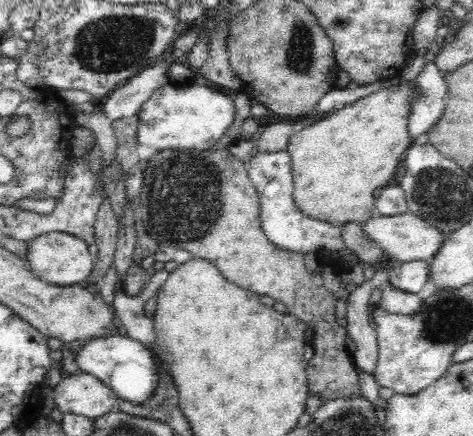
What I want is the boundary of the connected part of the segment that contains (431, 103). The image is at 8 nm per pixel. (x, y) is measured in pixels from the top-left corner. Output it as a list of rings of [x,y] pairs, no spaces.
[[[426,60],[417,75],[418,99],[412,103],[408,131],[412,139],[428,135],[444,113],[448,84],[432,60]]]

